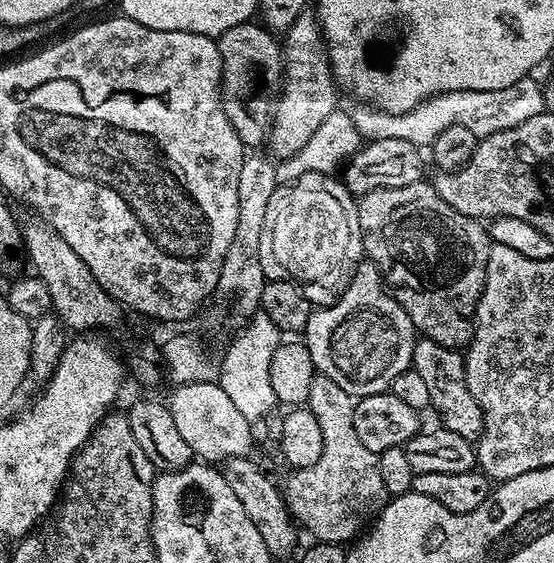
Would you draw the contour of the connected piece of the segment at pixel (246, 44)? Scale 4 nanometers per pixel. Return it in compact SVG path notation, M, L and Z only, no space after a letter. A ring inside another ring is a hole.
M251 20L238 23L238 27L230 27L215 38L222 59L220 88L226 119L230 119L230 127L234 127L238 139L246 147L252 147L259 141L261 144L267 138L270 132L270 113L264 109L247 109L244 100L263 77L268 77L269 83L276 86L282 81L282 45L277 38L275 41L271 36L275 37L263 24Z

